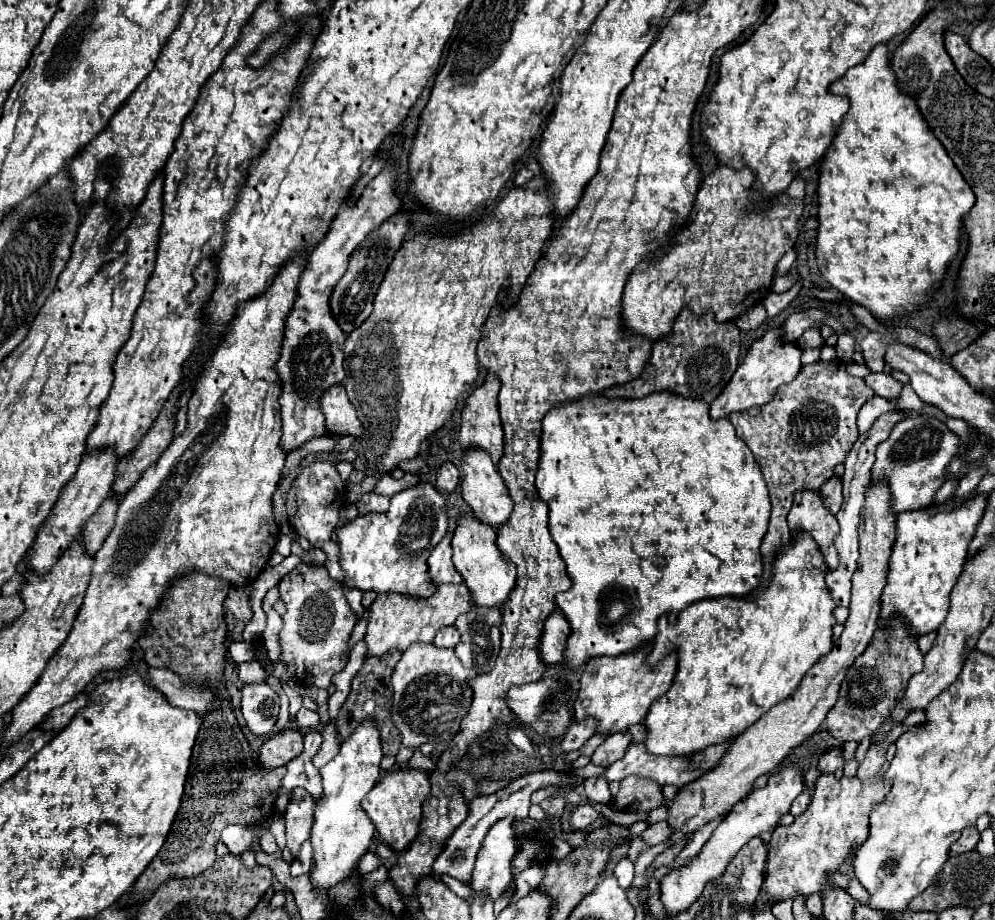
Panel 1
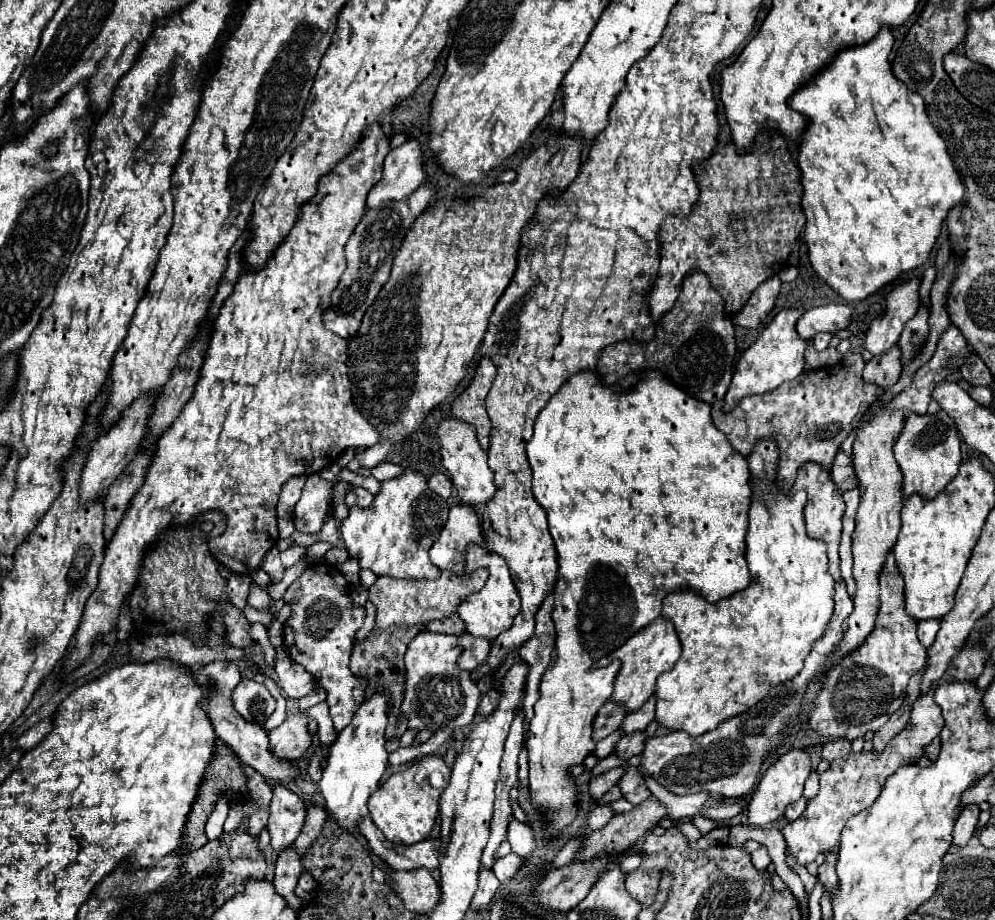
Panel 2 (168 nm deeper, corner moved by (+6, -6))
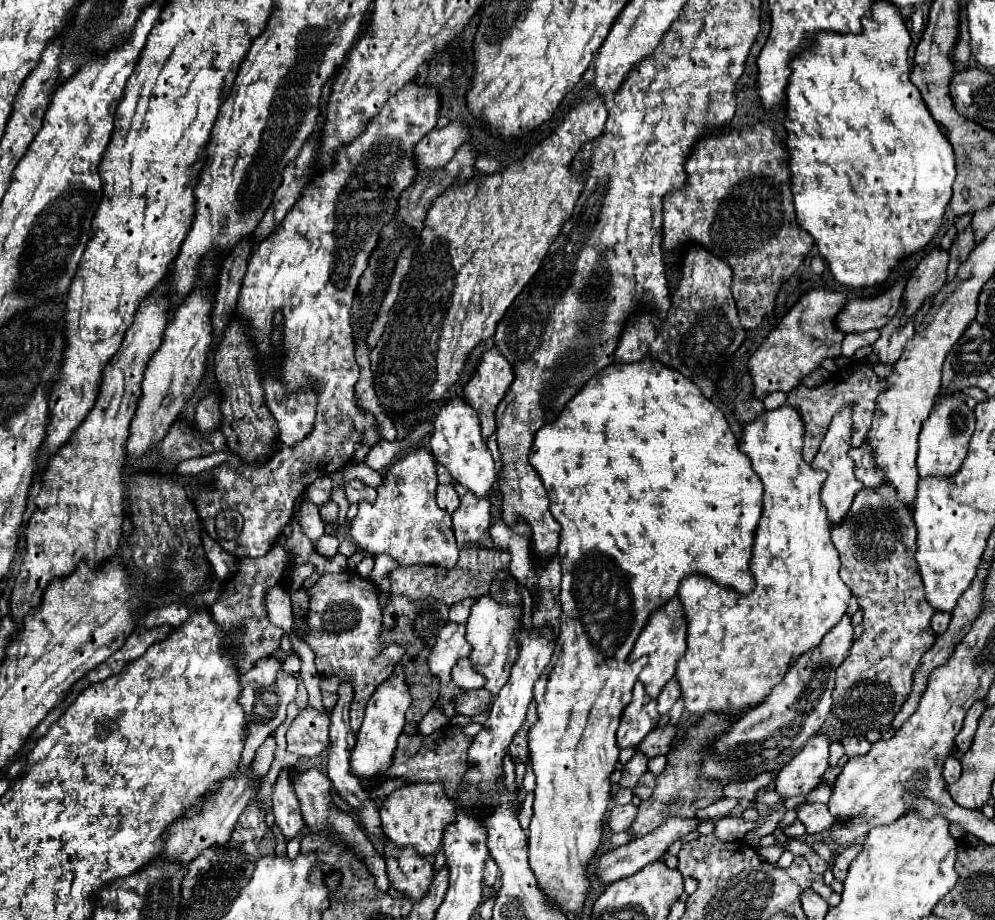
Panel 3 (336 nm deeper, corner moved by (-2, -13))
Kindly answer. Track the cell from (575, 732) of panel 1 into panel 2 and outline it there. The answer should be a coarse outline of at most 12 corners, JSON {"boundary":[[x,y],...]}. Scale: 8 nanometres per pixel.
{"boundary":[[606,702],[594,720],[594,740],[622,726],[626,710]]}

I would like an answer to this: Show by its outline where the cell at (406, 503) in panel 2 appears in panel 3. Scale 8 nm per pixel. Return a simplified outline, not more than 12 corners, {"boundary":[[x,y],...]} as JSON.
{"boundary":[[428,449],[392,463],[350,523],[358,551],[452,569]]}

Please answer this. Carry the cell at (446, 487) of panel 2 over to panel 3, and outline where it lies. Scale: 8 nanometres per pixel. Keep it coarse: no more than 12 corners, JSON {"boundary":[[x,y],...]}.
{"boundary":[[438,485],[436,499],[446,513],[460,505],[454,485]]}

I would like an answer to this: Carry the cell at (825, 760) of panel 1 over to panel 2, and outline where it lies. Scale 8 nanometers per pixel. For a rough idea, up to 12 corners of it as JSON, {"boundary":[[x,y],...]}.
{"boundary":[[832,740],[822,750],[822,760],[834,762],[848,756],[850,740]]}

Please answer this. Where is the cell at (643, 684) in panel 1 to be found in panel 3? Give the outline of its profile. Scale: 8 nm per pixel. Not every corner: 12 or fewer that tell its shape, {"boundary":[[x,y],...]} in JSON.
{"boundary":[[672,597],[640,633],[630,659],[656,699],[686,653],[686,619]]}

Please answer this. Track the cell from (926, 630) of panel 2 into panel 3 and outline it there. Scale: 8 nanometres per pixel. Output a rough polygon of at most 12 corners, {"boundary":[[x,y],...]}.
{"boundary":[[934,613],[934,635],[942,635],[948,629],[950,615]]}

